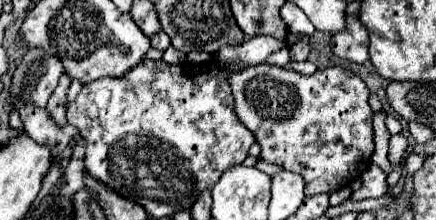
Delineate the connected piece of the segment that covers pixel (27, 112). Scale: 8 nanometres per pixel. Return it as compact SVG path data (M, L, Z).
M25 105L21 107L19 115L23 119L25 133L37 143L47 145L54 158L63 152L71 137L79 133L73 125L57 127L46 108Z

